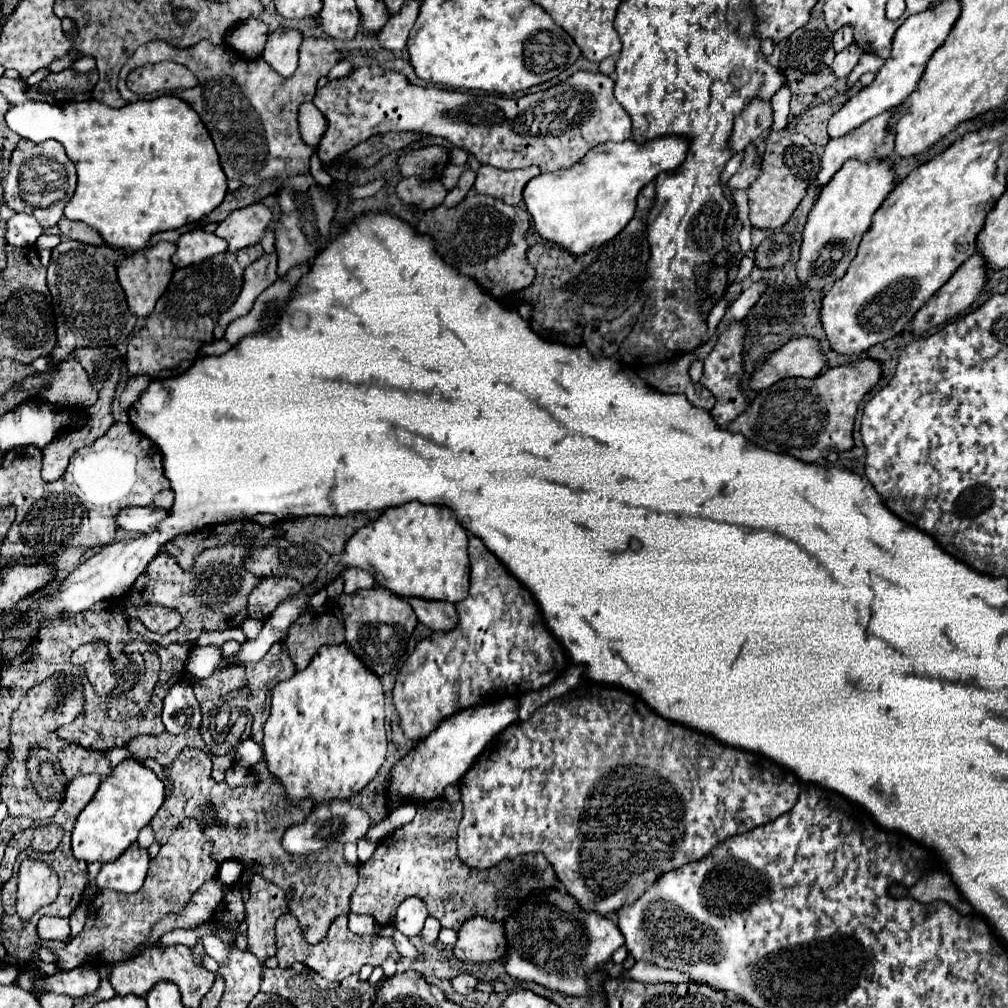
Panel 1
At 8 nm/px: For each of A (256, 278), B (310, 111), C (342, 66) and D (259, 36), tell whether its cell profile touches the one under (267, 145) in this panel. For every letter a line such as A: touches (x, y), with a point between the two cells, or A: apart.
A: touches (276, 263)
B: touches (298, 125)
C: touches (334, 65)
D: touches (239, 53)

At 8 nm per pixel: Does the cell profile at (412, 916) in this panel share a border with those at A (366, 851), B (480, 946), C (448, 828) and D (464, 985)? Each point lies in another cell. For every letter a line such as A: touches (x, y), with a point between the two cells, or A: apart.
A: apart
B: apart
C: touches (408, 898)
D: apart

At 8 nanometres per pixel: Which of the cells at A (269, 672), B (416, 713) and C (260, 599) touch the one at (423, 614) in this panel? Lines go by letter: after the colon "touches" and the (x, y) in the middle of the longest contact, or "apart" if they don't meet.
A: apart
B: touches (455, 625)
C: apart

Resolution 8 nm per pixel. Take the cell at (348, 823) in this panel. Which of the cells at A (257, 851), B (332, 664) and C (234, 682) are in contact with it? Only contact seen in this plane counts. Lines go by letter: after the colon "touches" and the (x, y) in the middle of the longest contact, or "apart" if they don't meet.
A: touches (287, 829)
B: touches (331, 799)
C: apart

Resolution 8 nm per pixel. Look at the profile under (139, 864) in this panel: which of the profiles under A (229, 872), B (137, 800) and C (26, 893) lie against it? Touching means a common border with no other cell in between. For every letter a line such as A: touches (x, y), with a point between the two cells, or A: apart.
A: apart
B: touches (120, 854)
C: apart

